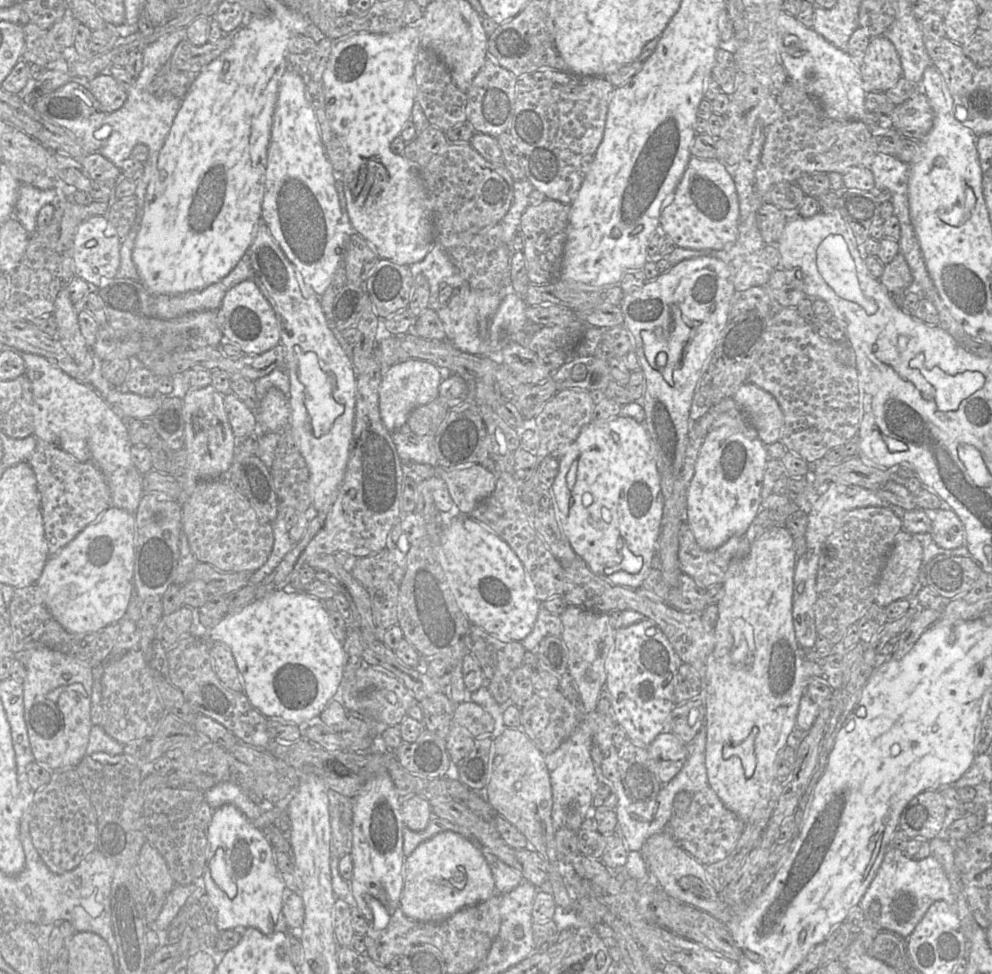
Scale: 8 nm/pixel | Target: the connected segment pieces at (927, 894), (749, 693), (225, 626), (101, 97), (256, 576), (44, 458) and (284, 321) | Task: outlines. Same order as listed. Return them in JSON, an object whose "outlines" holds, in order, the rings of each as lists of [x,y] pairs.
{"outlines":[[[[889,848],[874,879],[861,898],[859,906],[868,917],[871,904],[875,901],[879,902],[880,915],[877,917],[877,925],[907,939],[928,908],[938,900],[952,906],[955,906],[956,902],[950,881],[939,861],[932,855],[921,860],[913,860],[902,851]]],[[[784,526],[768,529],[751,543],[746,555],[731,562],[722,583],[723,596],[717,602],[715,644],[703,679],[707,732],[705,765],[709,787],[744,822],[757,803],[772,794],[776,757],[794,736],[799,702],[810,679],[792,619],[796,559],[793,538],[788,530]]],[[[298,591],[267,594],[236,613],[227,613],[206,634],[212,642],[222,642],[229,647],[242,679],[243,693],[267,719],[298,726],[319,717],[327,704],[336,698],[346,665],[346,653],[343,643],[332,632],[323,601],[314,596]]],[[[101,72],[89,80],[89,90],[106,112],[120,109],[128,95],[128,91],[125,91],[109,72]]],[[[278,502],[278,515],[272,522],[274,543],[270,556],[266,563],[257,571],[251,574],[249,584],[258,586],[264,578],[273,572],[288,552],[295,546],[289,537],[284,520],[286,509],[289,507],[280,506]]],[[[38,441],[26,462],[36,477],[44,533],[49,556],[53,556],[95,521],[99,514],[112,506],[110,489],[103,473],[94,462],[80,462],[56,443]]],[[[262,221],[249,254],[251,279],[271,304],[280,325],[280,343],[285,346],[285,362],[280,367],[288,372],[290,380],[289,429],[309,468],[311,504],[317,513],[327,513],[338,495],[350,456],[356,373],[327,324],[320,296],[305,284]]]]}

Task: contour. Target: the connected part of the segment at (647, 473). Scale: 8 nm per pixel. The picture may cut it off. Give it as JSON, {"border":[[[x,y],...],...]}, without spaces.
{"border":[[[622,416],[590,422],[581,430],[576,440],[568,446],[567,451],[559,458],[559,471],[551,486],[551,491],[558,506],[558,517],[562,530],[577,557],[583,559],[594,574],[613,585],[629,589],[640,588],[651,567],[658,566],[657,542],[661,532],[664,505],[660,475],[644,423],[639,423],[631,417]]]}

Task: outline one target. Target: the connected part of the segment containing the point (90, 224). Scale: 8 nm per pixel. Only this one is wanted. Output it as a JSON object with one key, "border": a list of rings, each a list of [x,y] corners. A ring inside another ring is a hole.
{"border":[[[93,216],[83,221],[73,240],[76,276],[84,279],[92,288],[98,288],[103,282],[116,277],[120,265],[121,242],[106,216]]]}

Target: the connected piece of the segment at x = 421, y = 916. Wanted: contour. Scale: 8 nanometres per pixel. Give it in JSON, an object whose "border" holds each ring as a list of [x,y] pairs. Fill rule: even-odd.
{"border":[[[441,832],[405,858],[400,908],[411,920],[444,921],[464,908],[488,900],[495,893],[495,880],[481,850],[458,833]]]}

